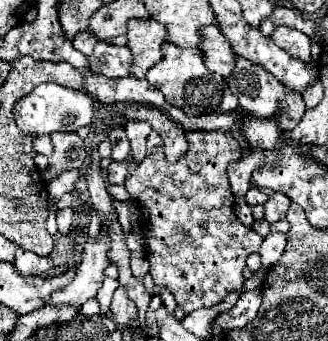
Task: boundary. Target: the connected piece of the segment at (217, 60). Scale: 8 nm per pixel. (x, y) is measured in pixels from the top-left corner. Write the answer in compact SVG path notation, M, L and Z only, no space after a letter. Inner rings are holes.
M218 25L202 27L200 35L202 35L200 51L204 53L206 67L210 67L210 71L214 73L228 77L234 71L234 51L228 39L222 35Z

